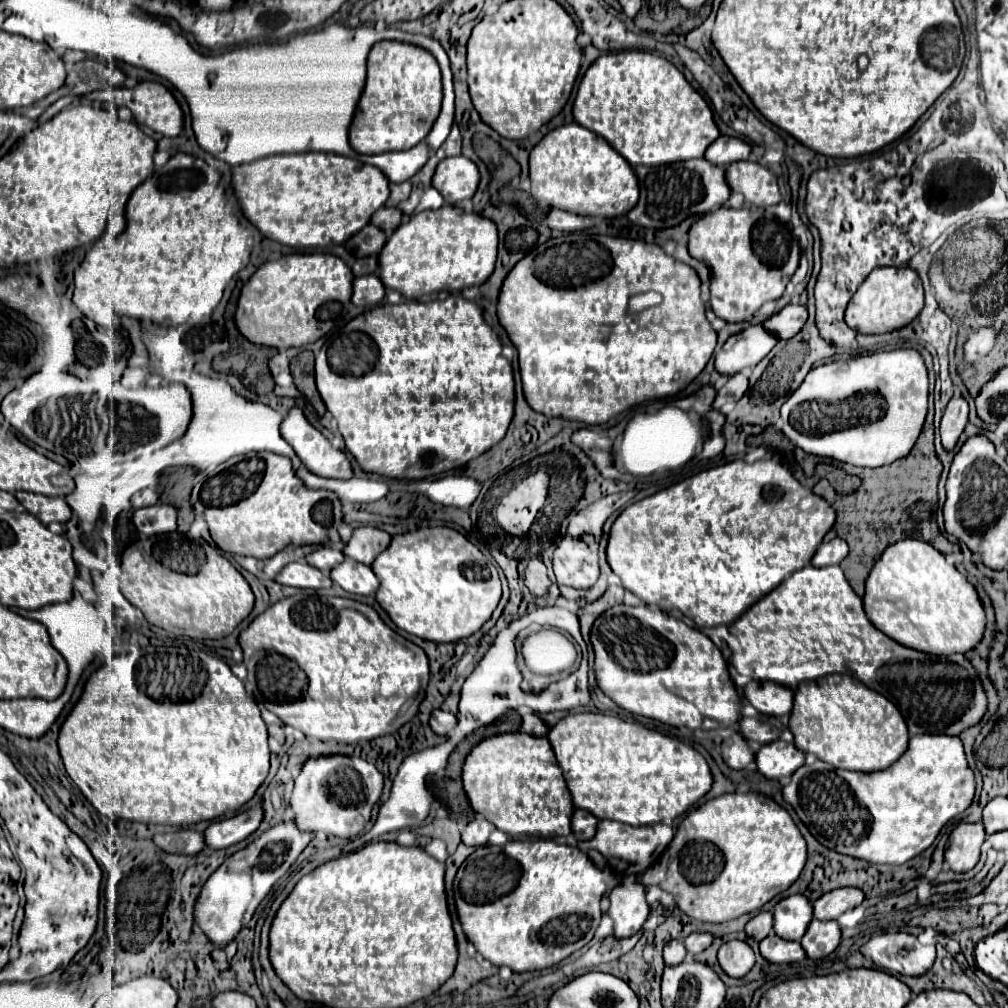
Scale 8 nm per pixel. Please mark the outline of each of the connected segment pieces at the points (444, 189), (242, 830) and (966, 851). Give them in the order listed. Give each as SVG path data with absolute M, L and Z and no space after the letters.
M459 155L439 163L435 169L433 187L445 197L445 203L459 203L461 199L471 199L479 187L479 169L477 165Z
M247 809L243 813L237 813L233 817L221 819L217 823L211 823L205 829L205 843L213 849L227 849L243 839L247 839L251 833L257 831L257 827L263 821L263 809Z
M959 823L947 841L945 861L951 871L967 873L979 863L985 831L981 823Z

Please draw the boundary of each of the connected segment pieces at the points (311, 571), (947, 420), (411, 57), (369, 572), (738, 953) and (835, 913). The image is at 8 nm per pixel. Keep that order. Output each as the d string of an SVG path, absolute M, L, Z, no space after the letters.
M295 561L285 565L275 581L281 585L301 587L301 589L325 589L333 585L329 577L325 577L323 573L319 573L319 569L307 565L305 561Z
M955 395L941 417L941 441L945 449L953 449L959 441L959 435L963 433L967 425L967 415L969 415L969 405L963 395Z
M379 41L369 53L367 83L349 127L349 143L363 155L411 149L429 135L439 117L441 101L441 71L427 49L413 43Z
M349 557L343 561L343 565L337 565L331 571L331 579L347 593L355 595L373 595L379 587L379 579L373 569Z
M727 941L717 953L721 969L729 977L743 977L755 963L753 949L743 941Z
M843 887L843 889L835 889L827 895L821 895L815 903L813 903L813 917L819 921L827 921L827 919L837 919L839 915L843 915L847 909L857 907L861 901L865 899L865 895L859 889L853 887Z

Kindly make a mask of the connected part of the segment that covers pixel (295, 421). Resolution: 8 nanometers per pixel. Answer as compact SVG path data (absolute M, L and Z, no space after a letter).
M299 407L289 409L279 431L311 473L335 479L347 479L353 475L345 453L333 449L331 443L305 419Z

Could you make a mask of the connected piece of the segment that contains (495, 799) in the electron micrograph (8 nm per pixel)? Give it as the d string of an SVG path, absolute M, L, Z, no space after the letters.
M519 730L517 733L503 733L483 739L465 759L463 787L467 791L471 807L487 817L487 821L491 821L499 831L511 837L535 835L543 839L553 839L571 835L571 817L575 805L547 737L533 737Z

